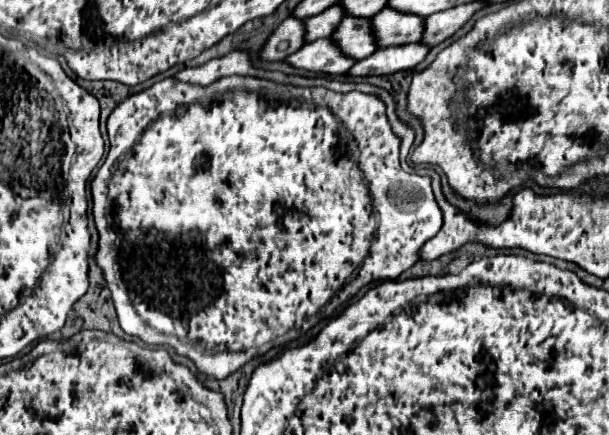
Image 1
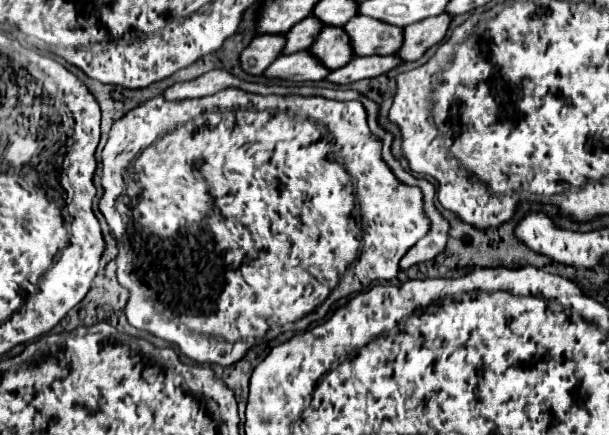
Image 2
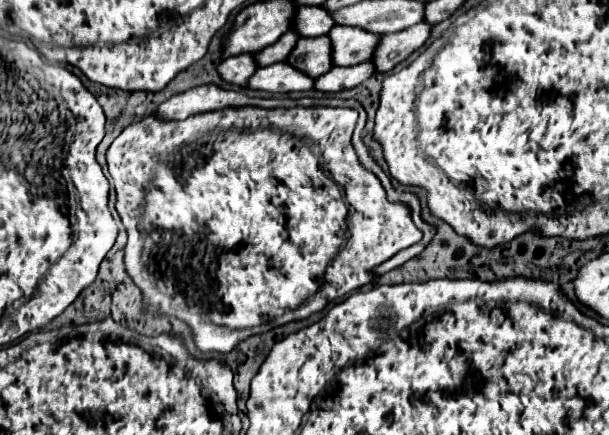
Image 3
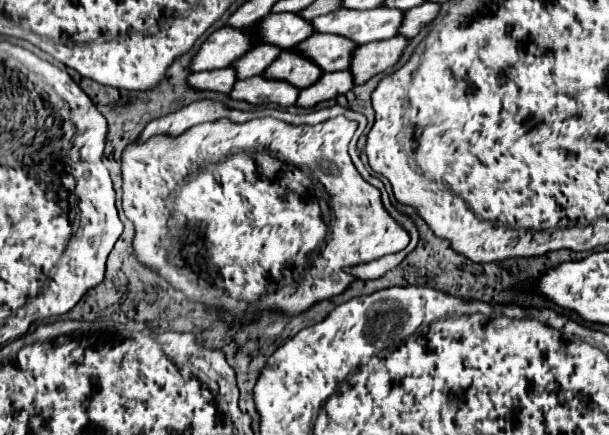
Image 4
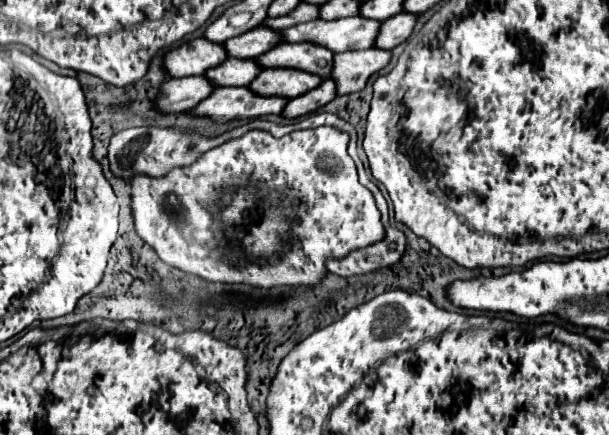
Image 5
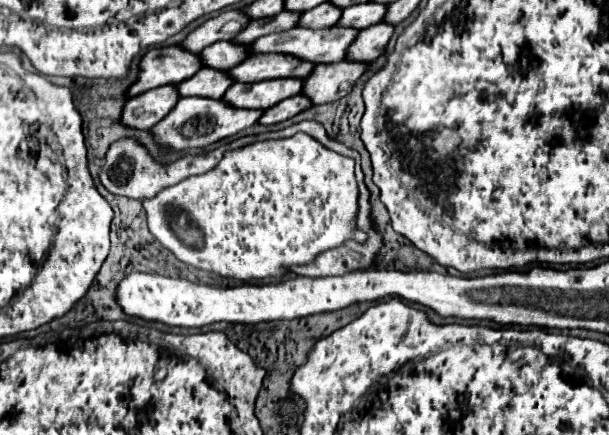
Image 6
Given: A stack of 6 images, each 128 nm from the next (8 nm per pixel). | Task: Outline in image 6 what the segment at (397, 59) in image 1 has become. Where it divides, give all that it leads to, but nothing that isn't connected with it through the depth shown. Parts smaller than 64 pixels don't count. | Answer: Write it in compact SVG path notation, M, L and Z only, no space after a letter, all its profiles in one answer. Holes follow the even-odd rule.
M302 94L292 96L292 98L286 98L286 100L274 104L272 108L264 110L264 114L260 118L260 124L278 124L278 122L284 122L284 120L290 120L296 114L300 114L302 110L308 110L310 106L312 104Z

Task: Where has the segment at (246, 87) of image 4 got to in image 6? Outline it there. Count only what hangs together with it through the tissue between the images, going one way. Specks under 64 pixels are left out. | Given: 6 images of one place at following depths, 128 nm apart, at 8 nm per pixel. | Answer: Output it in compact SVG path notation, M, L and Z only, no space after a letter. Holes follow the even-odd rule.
M188 96L188 98L182 98L172 108L172 112L152 128L152 134L162 146L168 146L172 150L206 148L218 140L234 136L240 130L256 124L262 114L264 110L256 110L256 108L232 108L232 104L228 104L224 98L212 100L212 98Z

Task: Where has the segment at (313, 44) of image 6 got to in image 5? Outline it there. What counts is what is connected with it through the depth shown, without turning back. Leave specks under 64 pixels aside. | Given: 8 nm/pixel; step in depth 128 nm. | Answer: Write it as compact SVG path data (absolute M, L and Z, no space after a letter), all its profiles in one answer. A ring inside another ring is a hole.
M348 16L348 18L338 18L338 20L316 18L310 22L286 28L282 36L286 42L314 42L314 44L330 48L332 52L364 50L364 48L372 48L372 44L376 42L376 32L380 32L380 24L382 24L380 20L368 20L364 16Z

